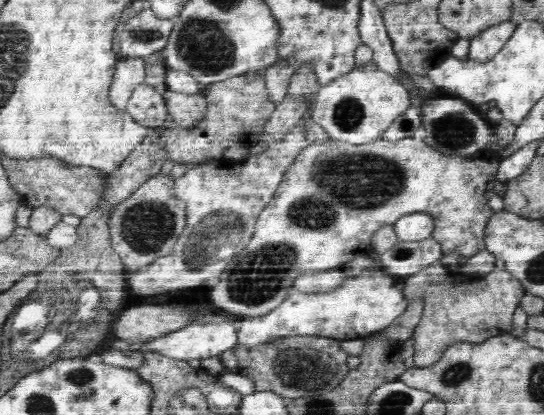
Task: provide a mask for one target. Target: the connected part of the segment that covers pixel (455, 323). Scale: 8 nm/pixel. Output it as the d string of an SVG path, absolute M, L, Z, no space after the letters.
M436 261L426 269L404 279L407 303L423 301L423 312L411 335L414 339L413 360L416 367L440 361L444 351L458 342L482 343L492 336L511 335L513 314L525 293L522 282L510 271L494 268L481 280L473 281L462 271L450 271Z

